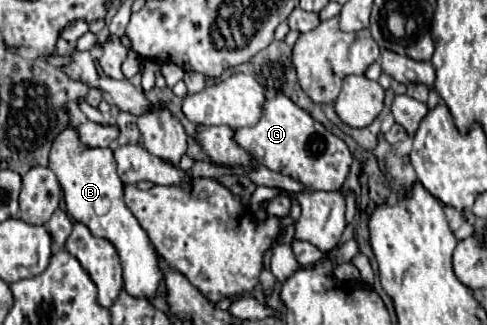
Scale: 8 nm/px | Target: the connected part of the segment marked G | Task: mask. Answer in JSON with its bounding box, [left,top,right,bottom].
[234,95,352,191]

